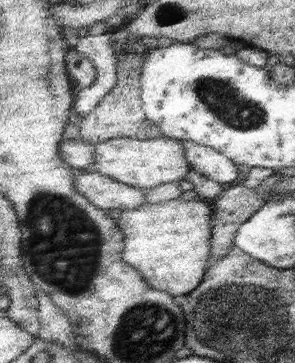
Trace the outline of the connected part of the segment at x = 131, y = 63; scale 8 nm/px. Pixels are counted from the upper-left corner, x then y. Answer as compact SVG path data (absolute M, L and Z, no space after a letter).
M121 53L118 55L119 73L117 85L80 121L80 139L90 143L101 143L109 139L135 138L153 139L165 136L162 129L153 123L146 114L142 102L142 63L144 55Z

